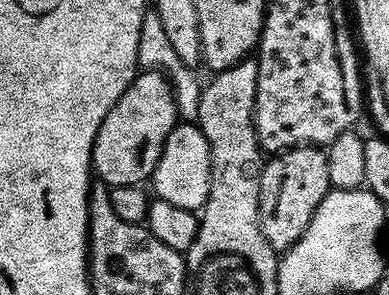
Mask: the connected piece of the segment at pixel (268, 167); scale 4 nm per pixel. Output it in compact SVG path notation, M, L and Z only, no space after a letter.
M303 144L285 152L270 155L264 161L259 182L259 222L263 238L281 254L307 230L319 202L331 191L327 158L320 147Z

